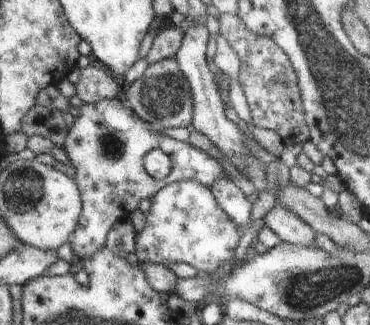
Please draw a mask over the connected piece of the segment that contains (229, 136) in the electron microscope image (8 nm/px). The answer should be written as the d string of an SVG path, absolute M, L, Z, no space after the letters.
M188 26L183 33L181 46L175 55L175 61L185 75L189 89L191 89L191 101L193 101L193 127L198 133L207 135L214 145L221 149L221 153L229 159L229 162L236 169L243 167L243 157L250 155L249 149L245 147L244 136L233 121L229 121L225 115L225 106L221 99L216 76L209 70L207 63L207 44L210 39L206 27Z

